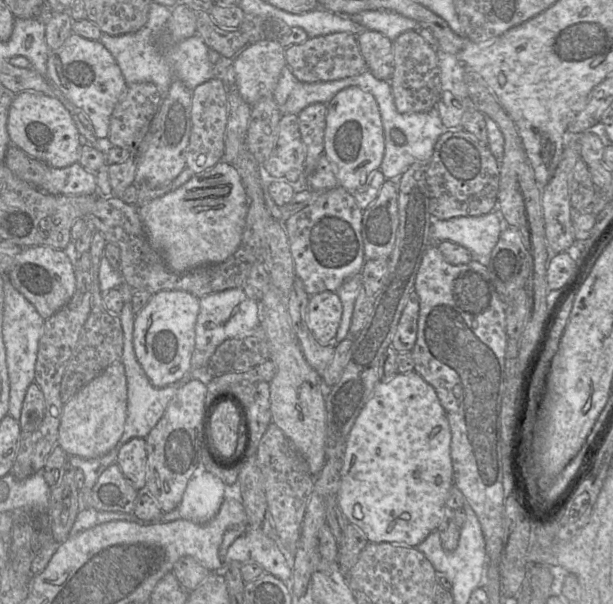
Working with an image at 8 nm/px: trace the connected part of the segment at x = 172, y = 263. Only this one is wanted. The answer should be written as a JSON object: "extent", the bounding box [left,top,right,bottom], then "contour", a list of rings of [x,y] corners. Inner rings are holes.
{"extent":[139,161,248,273],"contour":[[[223,161],[193,176],[177,189],[139,207],[143,230],[151,247],[176,273],[219,264],[238,249],[246,225],[248,197],[236,168]]]}

